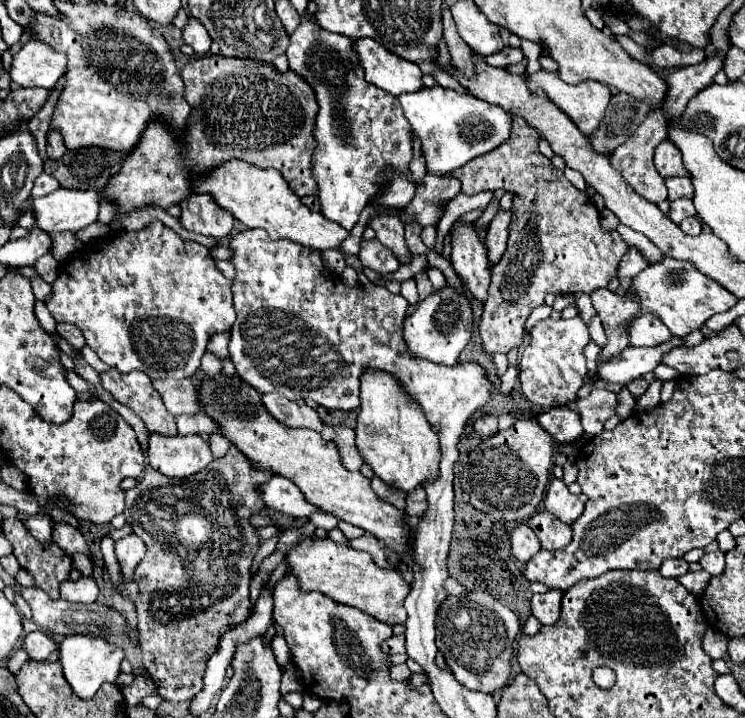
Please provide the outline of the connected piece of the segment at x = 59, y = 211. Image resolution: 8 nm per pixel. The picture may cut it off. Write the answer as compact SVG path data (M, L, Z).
M58 188L56 192L34 200L36 226L48 234L62 230L78 232L80 228L96 222L100 200L102 196L98 190Z

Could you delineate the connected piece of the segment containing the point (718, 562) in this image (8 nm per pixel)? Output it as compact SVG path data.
M720 550L708 552L708 554L704 554L704 556L700 558L700 566L702 566L708 574L712 574L712 576L722 574L722 572L724 572L724 554L722 554Z

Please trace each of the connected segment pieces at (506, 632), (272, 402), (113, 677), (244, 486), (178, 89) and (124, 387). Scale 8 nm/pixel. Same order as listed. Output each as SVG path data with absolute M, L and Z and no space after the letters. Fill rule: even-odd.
M482 590L446 598L436 618L436 646L444 654L448 668L462 686L486 694L508 684L512 646L518 632L520 622L516 614Z
M272 392L272 394L264 394L262 402L270 412L270 416L274 416L278 422L284 422L284 426L310 428L316 432L322 432L324 428L318 412L310 408L304 400L288 400L286 396Z
M78 634L78 636L66 636L60 642L58 650L60 650L60 664L62 664L64 678L74 690L74 694L78 694L78 698L90 700L94 698L94 694L104 682L116 684L118 674L120 674L120 662L124 658L122 648L106 642L104 638L92 638L92 636Z
M232 444L222 458L214 458L206 470L200 470L190 478L166 478L152 466L146 466L142 480L126 490L126 522L148 546L146 556L134 570L134 580L138 584L136 610L142 660L164 700L192 700L204 686L206 664L218 650L220 630L244 622L252 614L250 566L260 548L260 540L248 518L264 508L264 502L254 488L270 478L272 474L268 470L256 470L254 464Z
M56 2L56 8L62 12L60 18L36 14L36 22L30 28L36 30L38 40L50 44L56 52L64 52L68 56L68 84L56 102L54 116L50 122L50 128L60 128L68 148L100 146L118 152L130 152L138 144L146 122L154 114L170 122L174 130L182 130L190 114L190 106L182 98L184 86L180 72L174 64L170 46L158 30L154 30L140 14L130 14L128 10L118 10L116 6L104 6L102 2L90 6Z
M106 370L100 374L100 384L120 404L134 410L144 420L150 432L178 434L174 416L166 410L162 398L158 398L158 392L154 390L148 374L142 374L138 370L132 370L128 374Z

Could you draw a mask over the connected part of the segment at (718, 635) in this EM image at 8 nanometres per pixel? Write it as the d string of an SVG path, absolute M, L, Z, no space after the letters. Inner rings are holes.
M708 628L708 632L704 634L704 640L702 640L702 646L710 658L714 658L714 660L724 658L728 654L728 636L724 636L722 632L718 632L714 628Z

